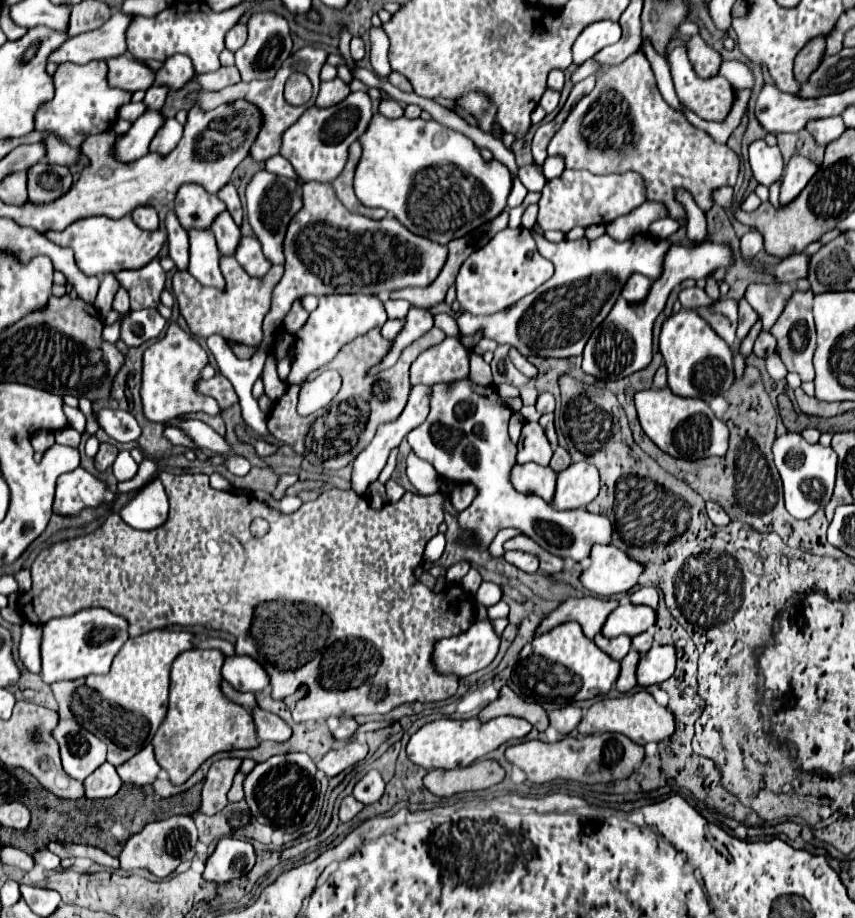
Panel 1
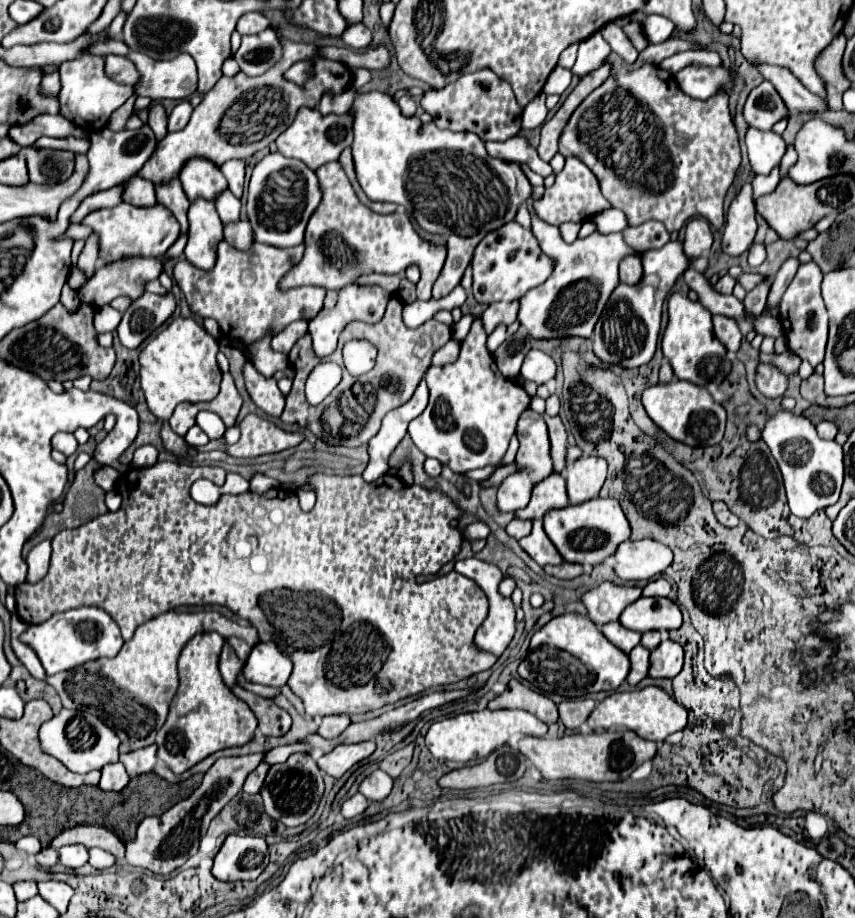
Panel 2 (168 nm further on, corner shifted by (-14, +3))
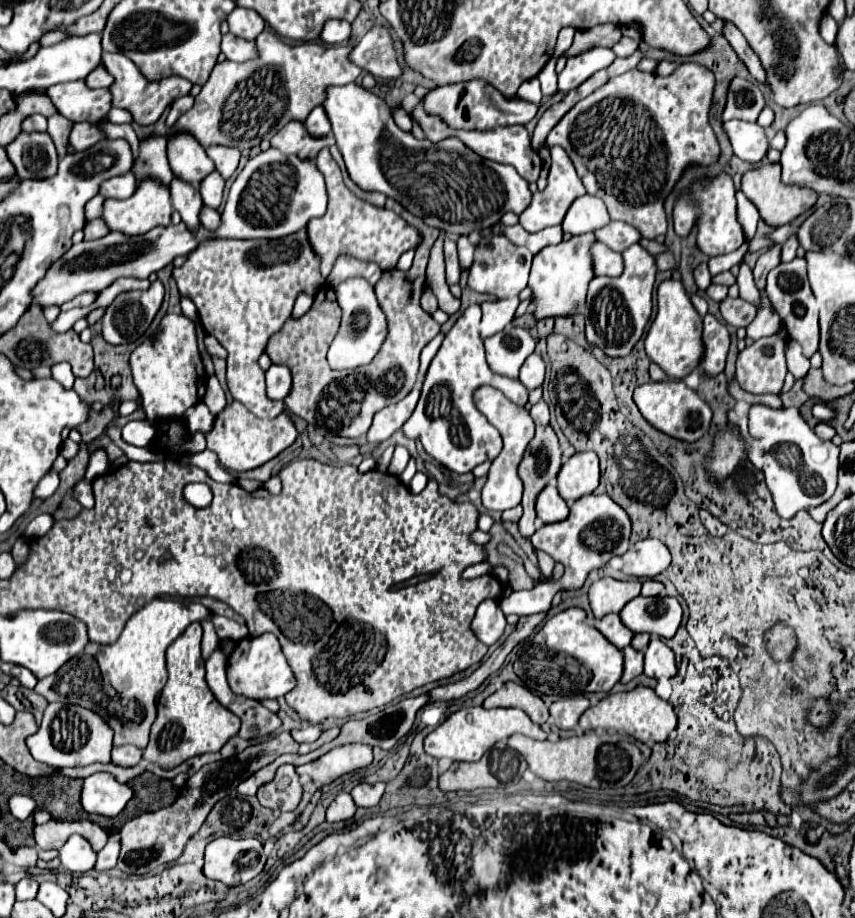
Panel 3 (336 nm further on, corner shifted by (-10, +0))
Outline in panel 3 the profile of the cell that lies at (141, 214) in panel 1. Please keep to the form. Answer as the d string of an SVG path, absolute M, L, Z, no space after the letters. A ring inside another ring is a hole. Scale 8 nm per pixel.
M126 173L126 175L118 175L102 183L100 195L112 197L112 199L130 199L136 193L136 189L138 189L138 183L136 183L134 173Z

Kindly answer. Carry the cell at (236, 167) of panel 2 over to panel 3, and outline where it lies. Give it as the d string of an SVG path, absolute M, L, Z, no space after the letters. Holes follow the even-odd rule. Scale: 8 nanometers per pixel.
M208 147L206 149L208 157L216 163L216 171L224 177L230 179L238 167L238 159L240 159L240 151L236 147Z

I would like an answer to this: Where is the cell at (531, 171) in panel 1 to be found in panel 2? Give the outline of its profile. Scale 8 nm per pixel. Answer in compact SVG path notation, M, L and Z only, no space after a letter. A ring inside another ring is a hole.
M512 136L510 140L504 142L486 142L486 150L490 156L506 160L506 162L524 162L526 166L530 166L530 170L534 170L540 176L550 176L552 168L548 162L544 162L536 148L530 146L526 136Z

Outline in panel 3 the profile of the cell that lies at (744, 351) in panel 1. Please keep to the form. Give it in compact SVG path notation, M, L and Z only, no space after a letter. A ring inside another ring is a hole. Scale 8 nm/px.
M790 237L782 245L782 261L792 261L796 257L796 249L798 249L798 239L796 237Z

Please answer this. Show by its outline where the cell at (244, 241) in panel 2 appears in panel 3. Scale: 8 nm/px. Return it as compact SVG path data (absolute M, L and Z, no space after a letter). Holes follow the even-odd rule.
M204 207L202 209L202 225L208 229L208 231L216 231L220 225L222 225L222 217L218 211L210 209L210 207Z

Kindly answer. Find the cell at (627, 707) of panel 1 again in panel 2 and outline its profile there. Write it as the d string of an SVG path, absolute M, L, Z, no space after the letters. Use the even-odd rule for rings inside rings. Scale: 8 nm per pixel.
M646 686L642 690L632 690L632 692L612 692L608 698L604 698L594 708L594 712L588 718L588 726L590 728L604 728L604 730L610 726L622 726L626 730L636 732L644 740L662 742L670 734L684 730L686 720L688 720L688 712L682 704L678 704L662 688Z

